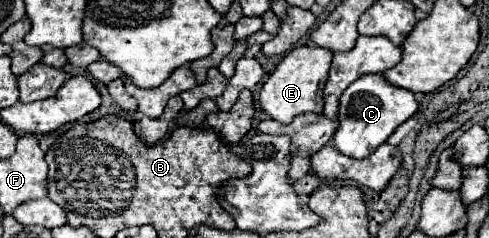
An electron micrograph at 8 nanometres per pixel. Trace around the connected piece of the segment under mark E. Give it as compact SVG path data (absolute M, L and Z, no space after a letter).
M296 47L292 49L282 63L272 71L272 75L268 77L268 81L264 83L262 91L260 91L260 105L262 109L276 121L280 123L290 123L296 115L302 113L322 113L324 109L324 85L328 79L328 71L330 71L330 63L332 63L334 53L330 53L328 49L320 49L320 47Z

